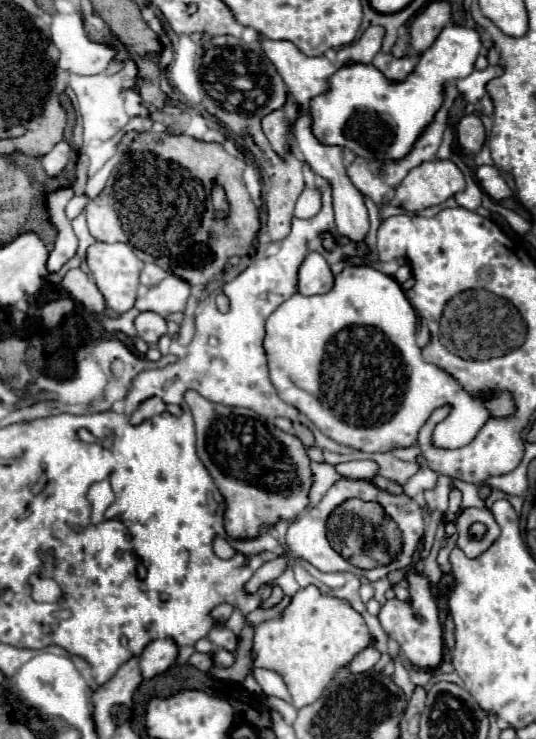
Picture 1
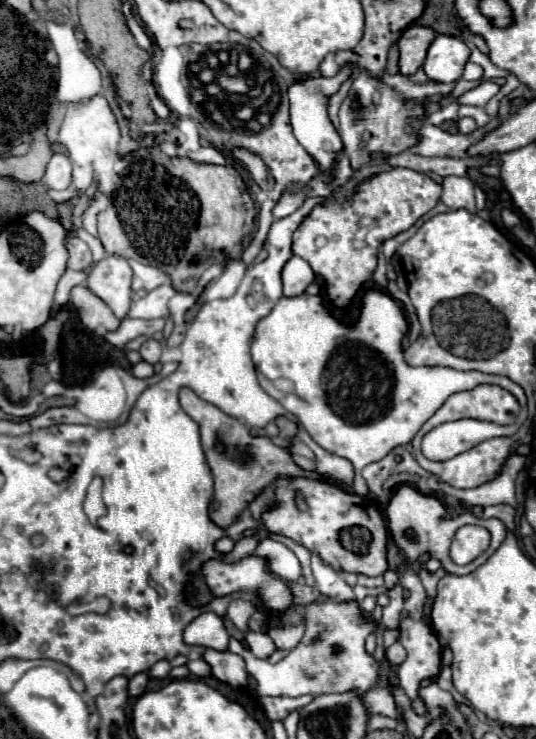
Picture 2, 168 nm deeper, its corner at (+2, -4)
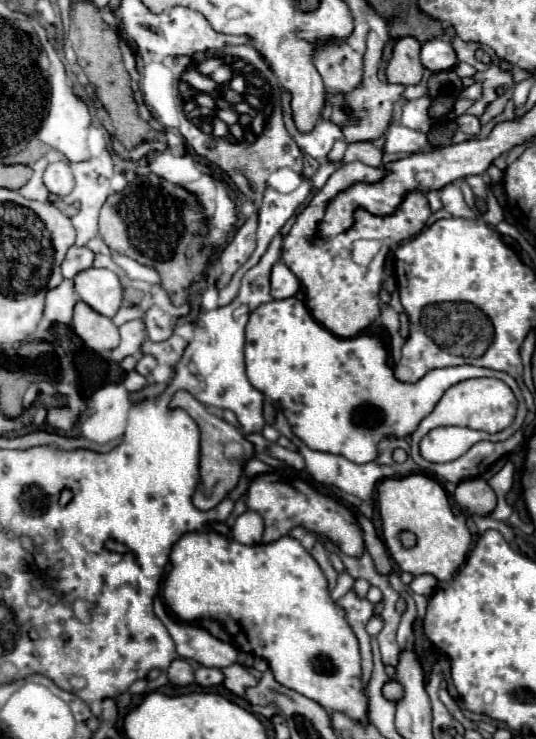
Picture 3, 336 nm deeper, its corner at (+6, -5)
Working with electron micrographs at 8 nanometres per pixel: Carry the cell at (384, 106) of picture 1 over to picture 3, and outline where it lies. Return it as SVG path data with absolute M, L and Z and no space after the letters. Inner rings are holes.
M432 39L422 45L420 61L426 69L438 73L438 71L448 71L456 65L456 53L450 41L444 39Z

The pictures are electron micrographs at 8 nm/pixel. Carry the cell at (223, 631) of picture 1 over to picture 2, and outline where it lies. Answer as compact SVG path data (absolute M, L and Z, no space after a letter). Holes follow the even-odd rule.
M206 650L204 660L210 666L212 674L220 680L230 684L232 688L246 688L248 686L248 674L244 660L238 654L232 652L216 652L216 650Z

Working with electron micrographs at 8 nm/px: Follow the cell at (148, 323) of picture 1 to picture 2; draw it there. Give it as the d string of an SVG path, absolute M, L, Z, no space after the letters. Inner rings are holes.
M146 340L140 348L140 354L142 354L142 360L148 362L148 364L156 364L160 362L160 354L162 354L162 344L156 342L156 340Z

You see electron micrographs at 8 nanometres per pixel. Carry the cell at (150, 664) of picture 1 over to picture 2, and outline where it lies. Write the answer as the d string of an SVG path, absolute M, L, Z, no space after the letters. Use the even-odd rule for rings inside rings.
M136 674L128 682L128 694L134 696L134 698L138 698L146 690L146 684L148 684L148 674Z

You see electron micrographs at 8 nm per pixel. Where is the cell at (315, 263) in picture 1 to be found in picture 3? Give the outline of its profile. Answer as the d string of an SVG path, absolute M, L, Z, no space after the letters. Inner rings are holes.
M278 261L272 269L272 297L288 299L288 297L294 297L298 289L300 289L298 277L282 261Z

